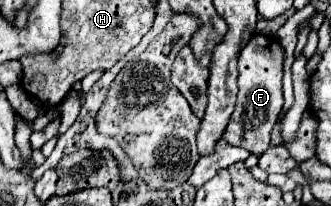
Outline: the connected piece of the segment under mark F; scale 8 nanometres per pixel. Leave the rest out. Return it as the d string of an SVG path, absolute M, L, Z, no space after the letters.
M256 33L238 57L238 99L236 109L224 131L224 141L236 147L244 147L254 155L262 155L268 149L272 127L282 109L282 75L284 75L284 47L276 37Z

